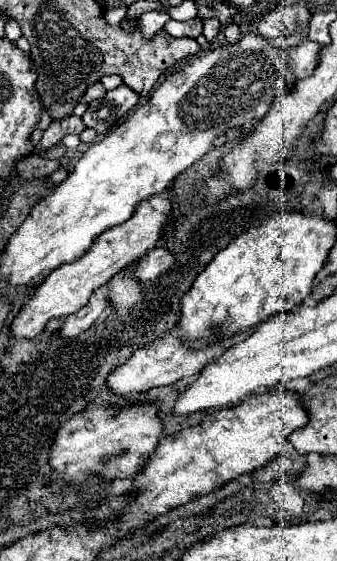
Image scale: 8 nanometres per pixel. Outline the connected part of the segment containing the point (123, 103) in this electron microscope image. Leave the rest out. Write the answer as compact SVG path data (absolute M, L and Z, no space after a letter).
M121 84L119 88L107 92L101 100L93 100L83 114L83 122L103 134L115 124L115 118L123 118L137 102L139 96L129 86Z

